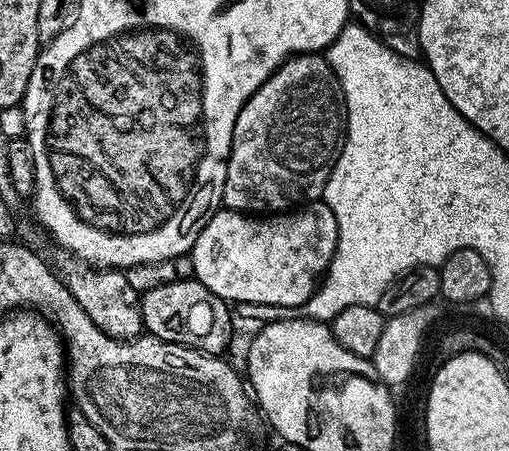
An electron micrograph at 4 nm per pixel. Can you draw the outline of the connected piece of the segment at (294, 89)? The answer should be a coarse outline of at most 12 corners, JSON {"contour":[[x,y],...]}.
{"contour":[[319,53],[293,55],[233,125],[222,206],[323,198],[348,129]]}

